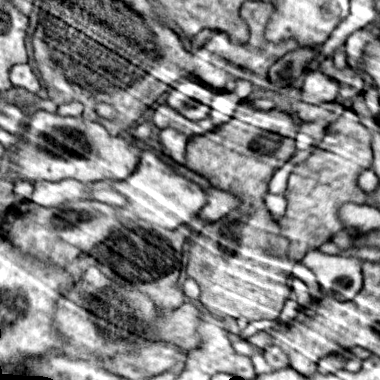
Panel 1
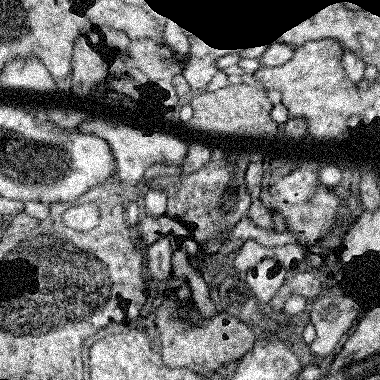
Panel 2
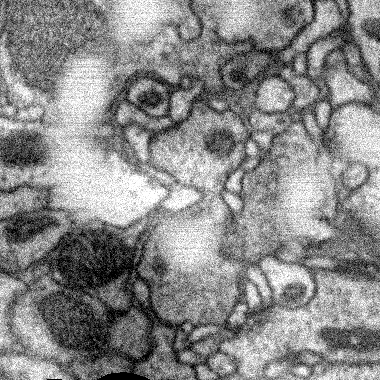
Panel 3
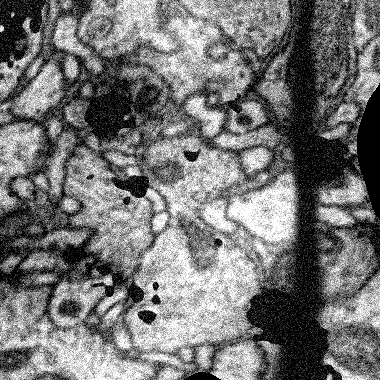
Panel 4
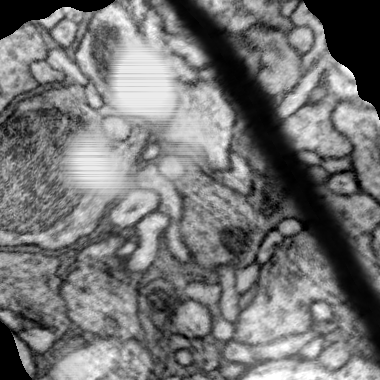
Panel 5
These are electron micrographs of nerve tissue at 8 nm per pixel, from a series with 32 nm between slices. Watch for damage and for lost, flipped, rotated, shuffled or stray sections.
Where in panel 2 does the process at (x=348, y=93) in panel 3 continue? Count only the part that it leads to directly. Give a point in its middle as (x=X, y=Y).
(x=333, y=314)

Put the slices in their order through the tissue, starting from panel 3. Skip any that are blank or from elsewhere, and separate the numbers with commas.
3, 1, 4, 5, 2

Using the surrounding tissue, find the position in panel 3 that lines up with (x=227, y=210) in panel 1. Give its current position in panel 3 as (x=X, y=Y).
(x=188, y=202)

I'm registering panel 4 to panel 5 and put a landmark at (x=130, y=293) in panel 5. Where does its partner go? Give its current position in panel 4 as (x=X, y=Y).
(x=173, y=76)

